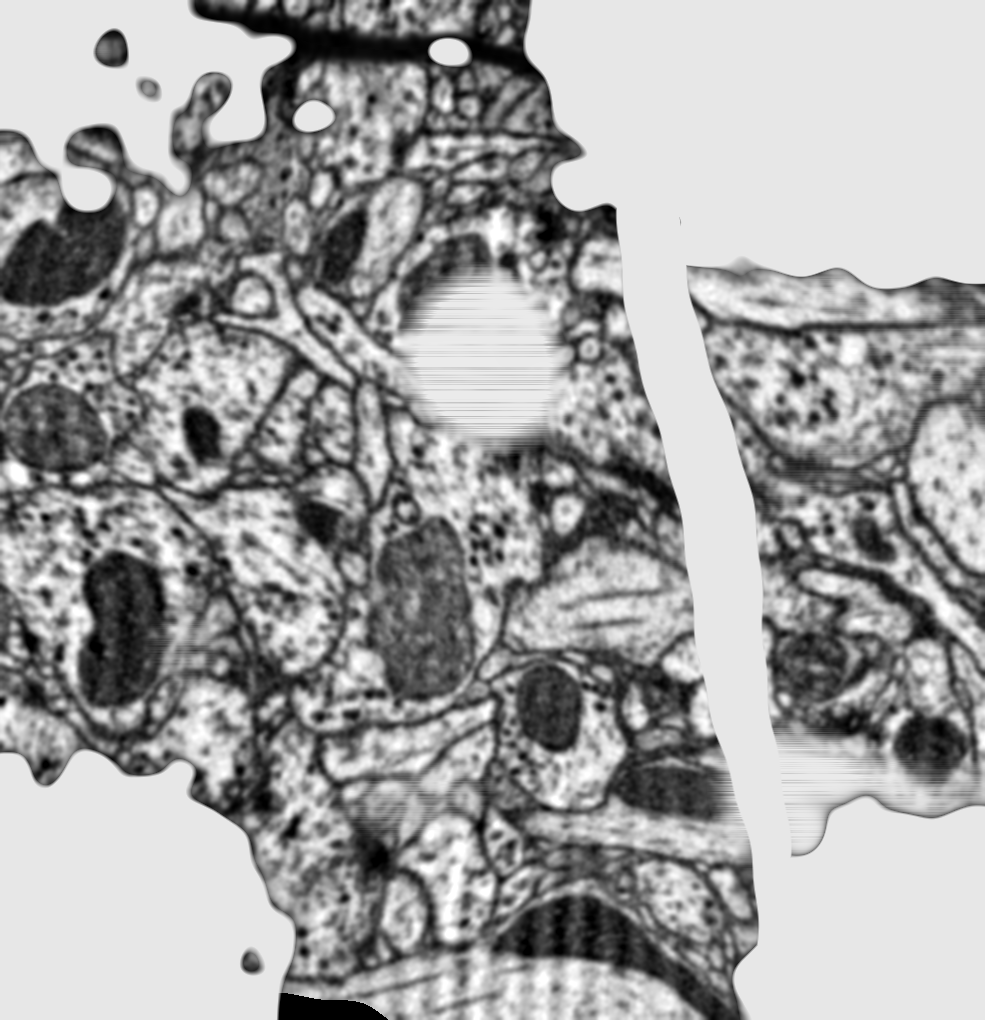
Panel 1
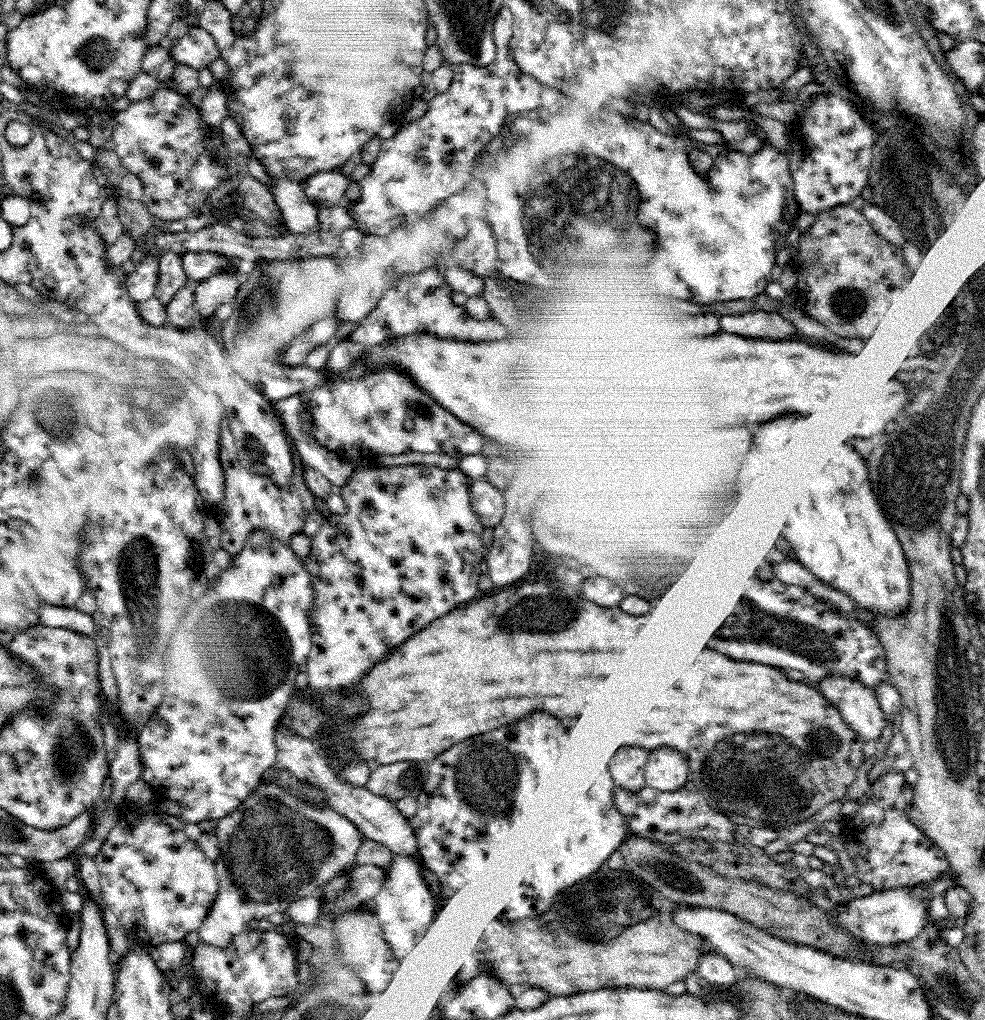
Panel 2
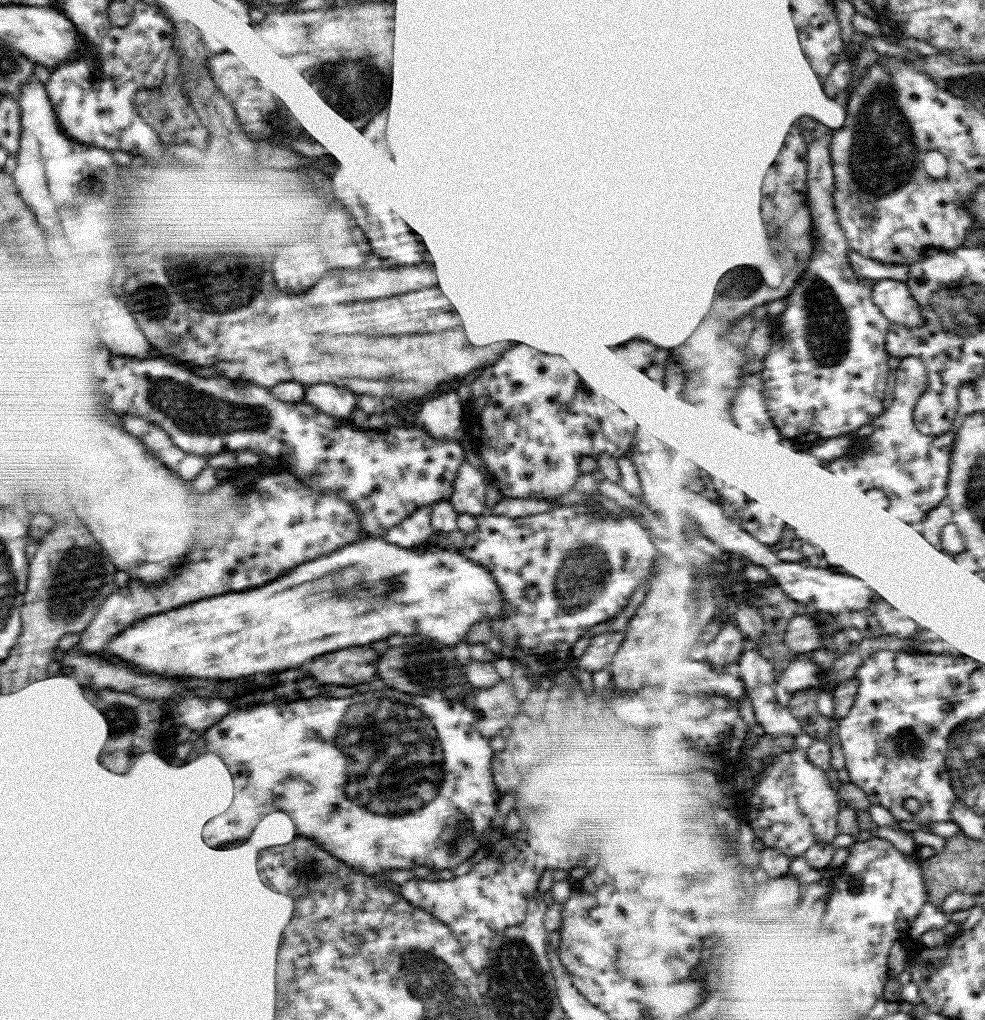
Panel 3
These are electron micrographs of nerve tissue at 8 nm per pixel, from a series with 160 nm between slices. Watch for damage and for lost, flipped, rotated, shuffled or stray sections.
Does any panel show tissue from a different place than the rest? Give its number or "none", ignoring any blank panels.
none

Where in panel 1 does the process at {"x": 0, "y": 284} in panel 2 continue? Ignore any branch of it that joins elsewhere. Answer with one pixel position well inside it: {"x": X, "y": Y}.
{"x": 180, "y": 227}

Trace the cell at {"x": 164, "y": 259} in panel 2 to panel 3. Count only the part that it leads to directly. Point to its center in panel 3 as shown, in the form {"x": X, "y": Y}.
{"x": 757, "y": 675}

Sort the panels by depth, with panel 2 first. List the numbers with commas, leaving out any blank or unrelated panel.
2, 3, 1

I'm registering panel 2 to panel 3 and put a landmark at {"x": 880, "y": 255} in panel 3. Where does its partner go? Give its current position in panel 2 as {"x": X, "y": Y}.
{"x": 78, "y": 646}

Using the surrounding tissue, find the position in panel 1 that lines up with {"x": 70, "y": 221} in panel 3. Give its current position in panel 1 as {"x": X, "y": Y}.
{"x": 934, "y": 731}

